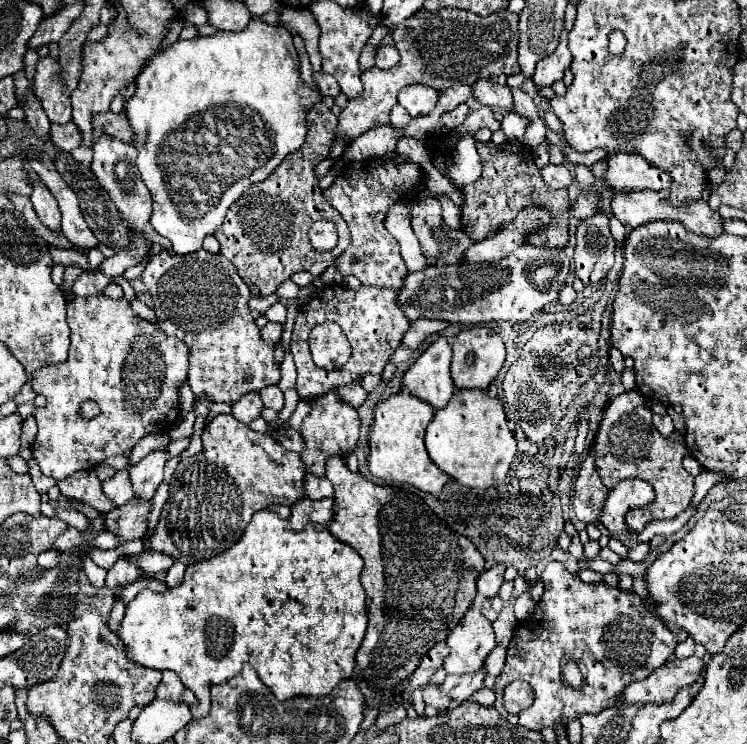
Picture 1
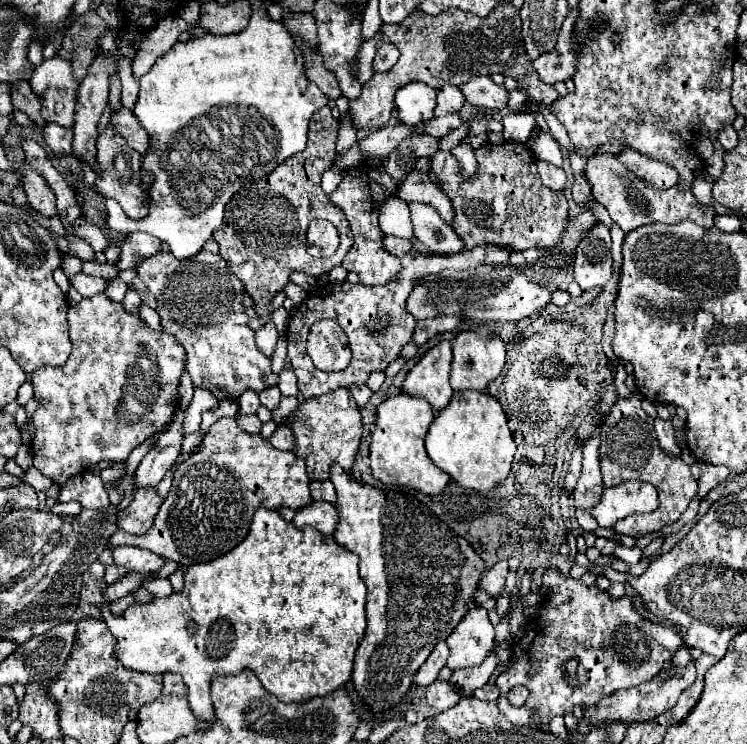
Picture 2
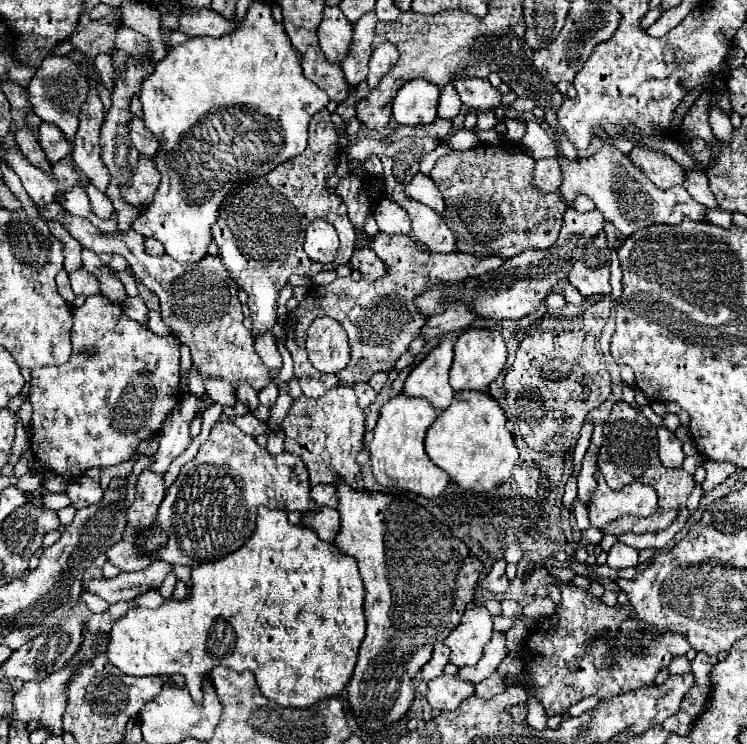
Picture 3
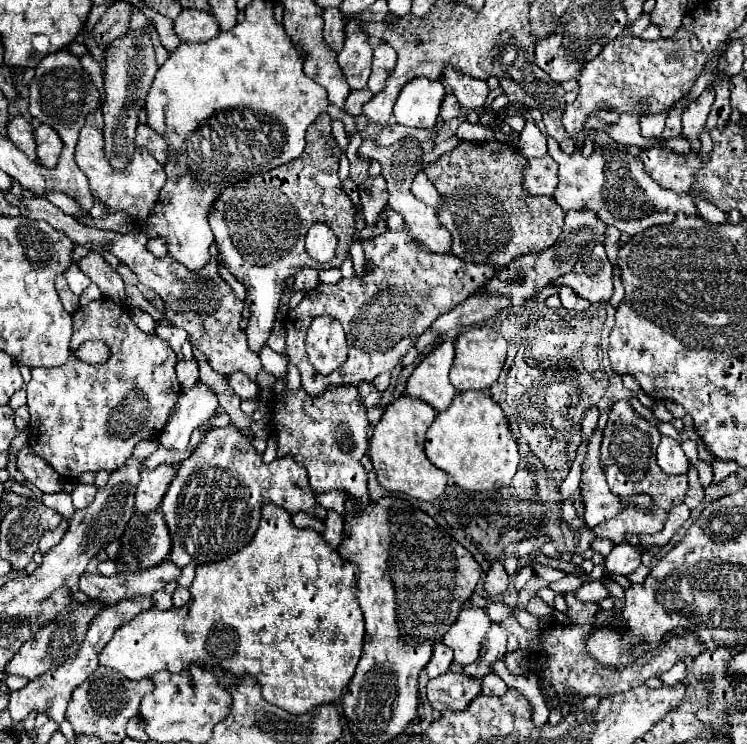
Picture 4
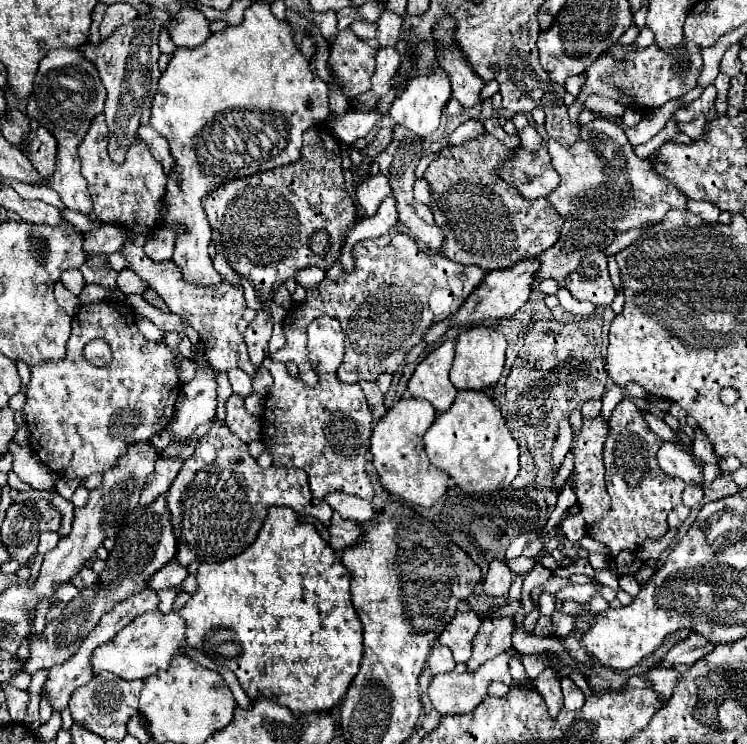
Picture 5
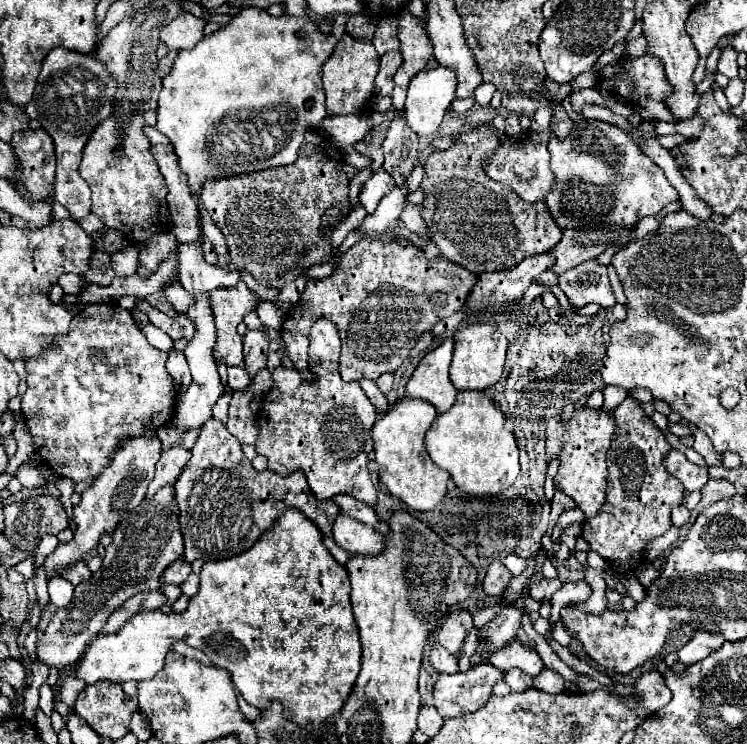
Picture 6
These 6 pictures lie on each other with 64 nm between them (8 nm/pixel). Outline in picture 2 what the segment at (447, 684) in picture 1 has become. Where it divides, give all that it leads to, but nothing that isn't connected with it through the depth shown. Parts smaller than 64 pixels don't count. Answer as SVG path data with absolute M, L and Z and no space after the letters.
M492 650L492 652L486 656L484 664L476 666L476 668L460 668L460 670L456 670L456 672L452 674L450 682L456 684L466 696L470 696L472 690L482 688L482 686L490 680L490 676L494 674L496 666L498 666L498 656L496 656L496 652Z

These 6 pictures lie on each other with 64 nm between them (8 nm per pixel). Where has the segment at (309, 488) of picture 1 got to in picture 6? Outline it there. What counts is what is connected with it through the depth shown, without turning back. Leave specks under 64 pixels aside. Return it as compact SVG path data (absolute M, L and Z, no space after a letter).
M334 496L334 502L340 506L344 516L356 518L358 522L364 522L368 526L376 526L378 524L378 516L376 516L372 506L360 502L360 500L352 498L352 496Z

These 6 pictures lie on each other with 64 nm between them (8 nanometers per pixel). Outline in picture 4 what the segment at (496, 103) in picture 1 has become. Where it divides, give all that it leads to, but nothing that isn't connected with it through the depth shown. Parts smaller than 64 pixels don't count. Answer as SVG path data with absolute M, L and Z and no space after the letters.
M452 66L444 68L444 82L450 86L450 90L454 92L454 96L458 98L460 106L464 108L482 108L484 100L488 96L488 84L484 80L472 78Z

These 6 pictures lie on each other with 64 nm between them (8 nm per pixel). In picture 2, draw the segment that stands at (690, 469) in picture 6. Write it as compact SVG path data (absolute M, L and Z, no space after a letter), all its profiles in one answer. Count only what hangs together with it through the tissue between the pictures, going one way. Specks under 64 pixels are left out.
M656 418L654 420L654 428L656 428L656 436L658 436L658 442L660 442L660 448L664 448L664 452L668 452L670 456L680 456L682 450L680 450L678 442L676 442L672 424Z

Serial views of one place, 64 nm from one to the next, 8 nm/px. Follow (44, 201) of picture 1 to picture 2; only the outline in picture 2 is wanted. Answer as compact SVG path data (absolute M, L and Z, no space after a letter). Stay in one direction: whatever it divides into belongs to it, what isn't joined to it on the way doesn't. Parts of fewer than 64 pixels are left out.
M28 164L22 166L20 176L22 176L24 192L28 196L28 204L32 204L44 218L52 218L54 216L54 192L46 184L46 180L40 174L36 174L34 168L28 168Z

